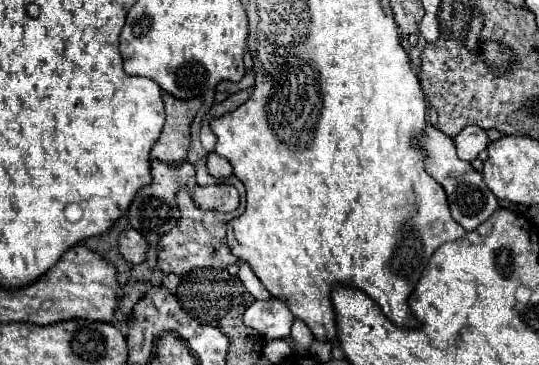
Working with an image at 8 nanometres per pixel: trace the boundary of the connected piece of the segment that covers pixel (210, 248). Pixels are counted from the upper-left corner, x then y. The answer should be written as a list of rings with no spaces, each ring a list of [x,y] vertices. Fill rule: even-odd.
[[[198,162],[198,164],[196,164],[196,182],[198,182],[200,186],[218,184],[218,182],[236,186],[240,196],[240,205],[230,213],[202,211],[195,206],[192,198],[188,196],[188,190],[180,190],[178,196],[176,196],[176,202],[178,202],[178,206],[180,206],[182,218],[178,220],[178,224],[176,224],[168,234],[164,234],[164,236],[160,238],[160,244],[158,244],[158,268],[160,268],[164,274],[168,274],[168,272],[186,274],[186,272],[190,272],[190,270],[194,270],[194,268],[204,268],[204,266],[214,266],[214,268],[226,270],[230,264],[234,264],[234,262],[238,260],[236,256],[232,256],[232,252],[230,252],[230,248],[228,248],[228,244],[226,244],[226,224],[241,215],[245,210],[246,191],[244,186],[242,186],[242,182],[240,182],[236,176],[228,176],[228,178],[222,178],[222,180],[210,176],[204,162]],[[208,216],[213,217],[214,222],[218,224],[214,224],[214,226],[211,225],[212,219],[209,222]]]

